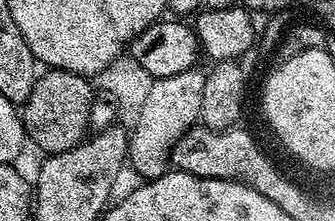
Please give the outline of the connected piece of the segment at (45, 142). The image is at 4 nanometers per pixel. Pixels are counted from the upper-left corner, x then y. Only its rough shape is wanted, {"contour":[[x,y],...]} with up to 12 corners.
{"contour":[[64,69],[37,76],[24,132],[45,154],[90,126],[93,82]]}

